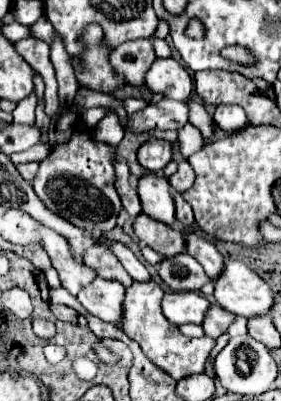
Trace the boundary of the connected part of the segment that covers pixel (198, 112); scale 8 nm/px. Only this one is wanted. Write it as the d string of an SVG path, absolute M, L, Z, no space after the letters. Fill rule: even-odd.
M189 101L189 105L191 105L189 123L193 123L193 125L203 133L205 139L209 139L211 133L213 133L213 119L209 117L209 113L205 111L205 107L203 107L201 103L197 103L197 101Z

